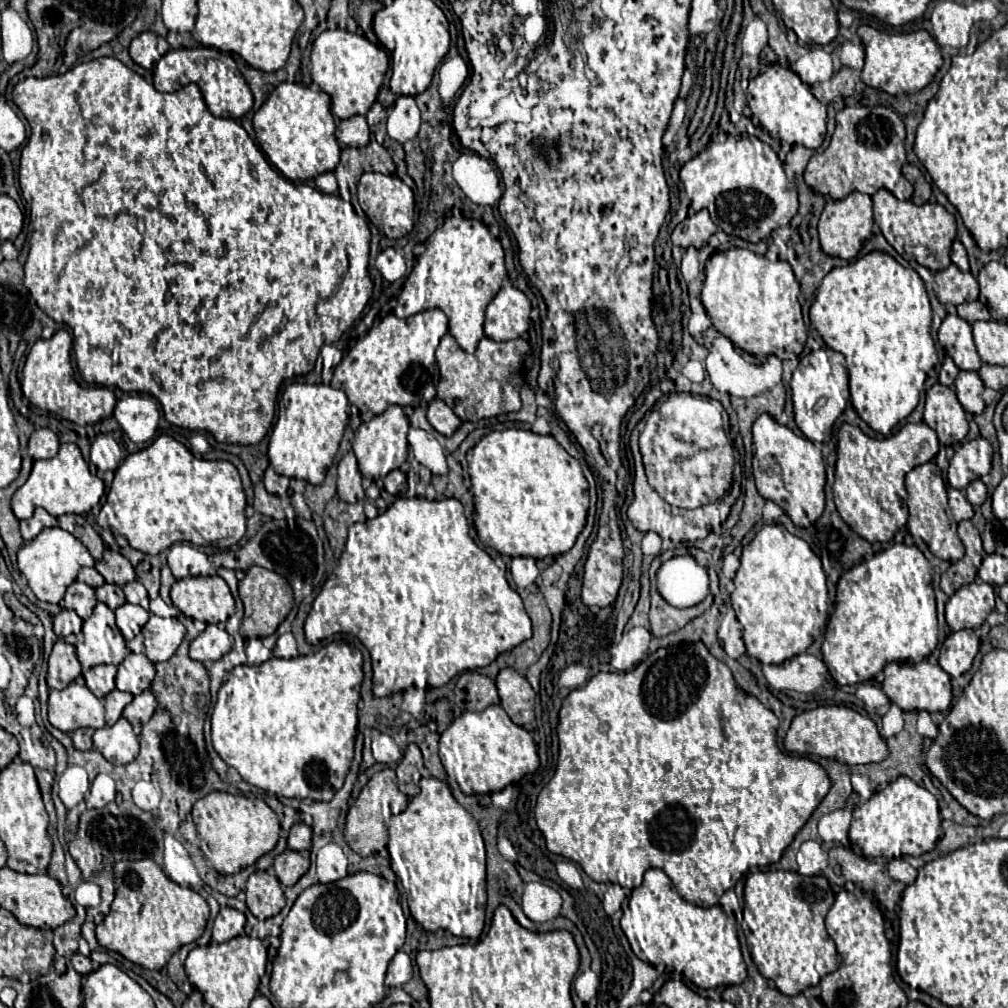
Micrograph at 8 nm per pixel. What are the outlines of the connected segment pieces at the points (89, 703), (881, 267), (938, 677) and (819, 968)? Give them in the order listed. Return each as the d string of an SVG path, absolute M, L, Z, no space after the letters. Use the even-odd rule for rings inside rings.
M70 683L62 691L50 691L48 719L64 733L72 733L80 727L100 729L106 725L104 703L96 699L86 685L78 683Z
M872 251L844 267L836 267L822 279L818 287L816 301L810 307L810 323L830 349L846 357L850 373L850 401L856 413L876 433L888 435L900 419L914 411L926 381L926 371L938 361L930 335L932 309L918 273L910 267L902 267L894 257L882 251Z
M920 661L916 665L906 663L888 663L884 667L884 683L882 689L890 697L892 703L896 703L904 711L946 711L952 701L952 685L950 675L940 665L930 665L928 661Z
M754 871L744 885L744 908L742 927L758 971L776 983L784 995L798 995L806 987L818 985L818 981L838 969L836 945L830 939L824 917L834 903L834 891L822 875L806 877L794 871Z

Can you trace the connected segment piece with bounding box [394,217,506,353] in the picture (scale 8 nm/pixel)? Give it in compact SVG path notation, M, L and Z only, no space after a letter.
M448 217L444 225L424 241L424 247L426 251L418 257L412 273L404 281L394 313L396 317L410 317L440 307L450 319L450 335L466 353L472 353L484 337L486 307L506 277L502 245L490 235L484 223L466 217Z

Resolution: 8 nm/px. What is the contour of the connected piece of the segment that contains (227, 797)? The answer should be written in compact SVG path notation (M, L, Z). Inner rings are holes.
M214 791L198 799L192 809L192 819L202 841L200 849L208 859L208 865L220 875L232 875L248 865L254 865L262 855L274 849L280 833L276 813L262 799L222 791Z

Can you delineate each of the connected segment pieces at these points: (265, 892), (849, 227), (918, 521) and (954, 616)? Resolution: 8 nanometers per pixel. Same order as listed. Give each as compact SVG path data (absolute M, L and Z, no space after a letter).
M254 871L246 883L246 905L258 919L278 915L286 905L286 897L276 875L270 875L268 871Z
M852 191L848 197L838 201L828 201L818 223L820 233L820 245L826 255L834 255L840 259L854 259L858 251L862 249L864 241L872 233L872 199L866 193Z
M924 463L914 467L906 475L906 491L908 491L908 531L916 537L922 537L928 549L950 563L956 563L964 557L964 545L960 543L960 537L957 533L957 524L950 521L948 517L948 497L946 497L946 485L942 479L940 469L936 463Z
M984 581L960 587L946 603L946 623L952 631L978 629L994 609L994 589Z

